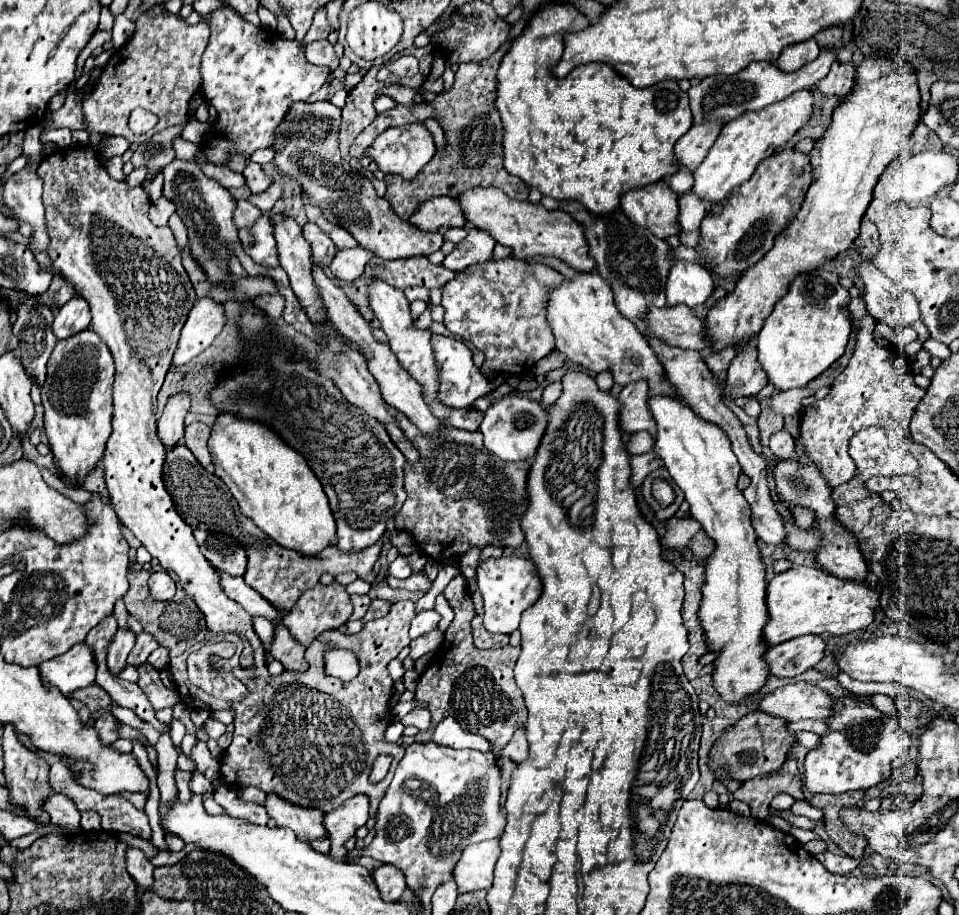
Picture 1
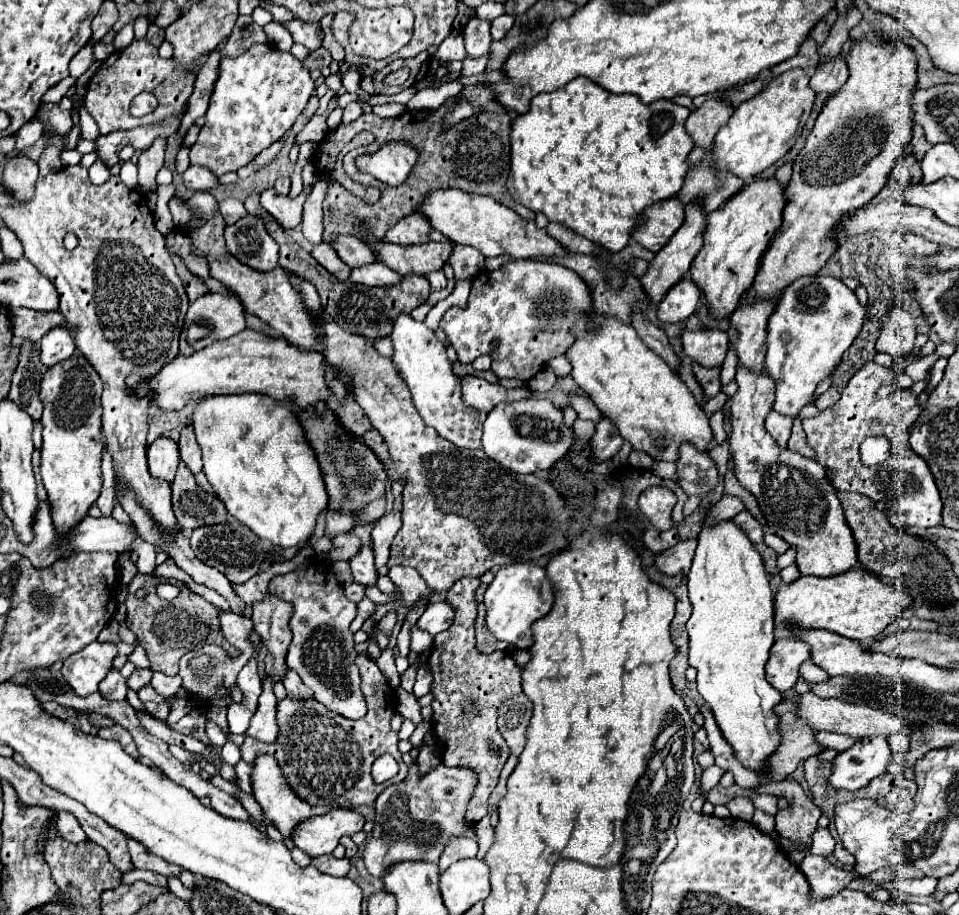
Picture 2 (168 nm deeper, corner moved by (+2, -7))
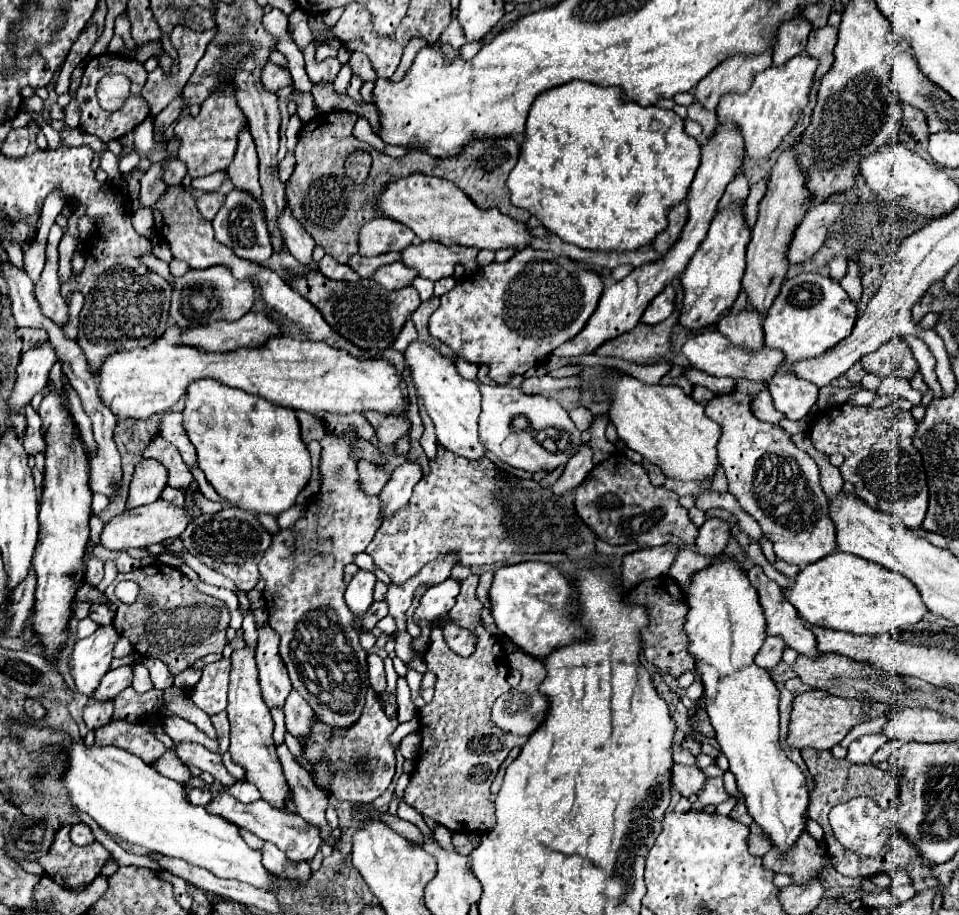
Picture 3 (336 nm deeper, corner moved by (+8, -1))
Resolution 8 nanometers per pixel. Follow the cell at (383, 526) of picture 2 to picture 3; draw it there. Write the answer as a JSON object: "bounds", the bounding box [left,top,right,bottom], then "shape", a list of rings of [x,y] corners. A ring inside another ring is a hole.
{"bounds":[379,460,423,516],"shape":[[[405,460],[401,466],[397,466],[391,474],[391,480],[385,484],[385,488],[379,494],[379,498],[385,506],[383,516],[389,516],[389,514],[397,512],[397,508],[405,506],[411,498],[413,486],[421,478],[423,478],[423,472],[421,472],[421,466],[417,462]]]}

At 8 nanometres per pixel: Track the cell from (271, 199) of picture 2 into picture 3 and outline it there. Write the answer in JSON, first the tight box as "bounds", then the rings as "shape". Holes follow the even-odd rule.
{"bounds":[277,208,315,264],"shape":[[[285,208],[285,212],[281,214],[277,226],[281,228],[281,234],[285,236],[285,246],[287,250],[301,262],[301,264],[309,264],[311,256],[313,256],[313,248],[315,248],[315,240],[301,228],[301,224],[297,224],[297,220],[293,220],[289,208]]]}

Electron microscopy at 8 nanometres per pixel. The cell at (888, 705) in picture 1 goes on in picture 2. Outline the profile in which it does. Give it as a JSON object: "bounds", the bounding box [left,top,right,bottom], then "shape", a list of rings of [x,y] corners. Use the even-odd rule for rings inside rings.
{"bounds":[888,733,909,762],"shape":[[[902,733],[892,734],[888,737],[891,742],[891,748],[893,748],[893,754],[895,754],[895,762],[901,762],[905,752],[909,750],[909,738],[903,736]]]}

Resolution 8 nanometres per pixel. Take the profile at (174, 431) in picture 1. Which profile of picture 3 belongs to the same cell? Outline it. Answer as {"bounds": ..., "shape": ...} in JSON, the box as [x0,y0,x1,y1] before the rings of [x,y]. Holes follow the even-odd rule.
{"bounds":[125,460,167,510],"shape":[[[141,460],[131,480],[125,510],[133,510],[157,500],[167,484],[167,472],[155,460]]]}

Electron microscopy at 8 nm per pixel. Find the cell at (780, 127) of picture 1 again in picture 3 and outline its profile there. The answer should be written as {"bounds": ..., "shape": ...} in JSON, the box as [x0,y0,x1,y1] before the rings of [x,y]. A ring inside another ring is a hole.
{"bounds":[717,54,817,158],"shape":[[[799,54],[793,56],[783,66],[769,66],[767,70],[757,74],[747,92],[743,94],[729,92],[721,98],[717,106],[717,116],[721,122],[731,120],[733,124],[737,124],[737,128],[743,132],[745,152],[749,158],[769,156],[781,144],[783,136],[789,134],[791,128],[797,124],[801,110],[807,106],[807,96],[813,84],[815,68],[817,68],[815,58],[807,54]]]}

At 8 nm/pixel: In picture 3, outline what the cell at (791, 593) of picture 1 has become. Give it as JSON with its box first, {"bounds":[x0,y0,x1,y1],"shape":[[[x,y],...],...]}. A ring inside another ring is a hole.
{"bounds":[787,552,927,634],"shape":[[[839,552],[805,566],[789,588],[787,600],[797,608],[803,620],[853,634],[891,632],[907,624],[917,624],[927,612],[927,606],[911,580],[877,564],[869,564],[859,556]]]}

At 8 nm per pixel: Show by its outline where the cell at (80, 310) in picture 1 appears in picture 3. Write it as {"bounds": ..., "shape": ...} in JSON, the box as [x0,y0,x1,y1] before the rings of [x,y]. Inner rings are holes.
{"bounds":[9,342,57,412],"shape":[[[49,342],[39,344],[33,350],[27,350],[21,356],[21,362],[17,366],[17,378],[13,386],[13,394],[9,396],[9,412],[25,412],[25,406],[31,402],[31,398],[45,388],[49,370],[57,362],[53,346]]]}

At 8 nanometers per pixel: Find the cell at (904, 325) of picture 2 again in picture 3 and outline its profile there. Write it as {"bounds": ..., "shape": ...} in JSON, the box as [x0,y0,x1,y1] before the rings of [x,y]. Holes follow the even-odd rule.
{"bounds":[861,338,919,380],"shape":[[[891,338],[879,350],[863,356],[861,364],[865,372],[877,374],[881,378],[899,376],[911,380],[913,374],[919,370],[919,364],[915,362],[909,346],[901,338]]]}

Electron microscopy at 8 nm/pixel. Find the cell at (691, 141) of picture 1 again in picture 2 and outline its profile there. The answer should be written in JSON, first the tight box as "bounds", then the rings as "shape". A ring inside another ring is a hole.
{"bounds":[685,96,733,150],"shape":[[[709,96],[701,108],[689,114],[685,122],[685,130],[695,146],[707,150],[711,148],[717,130],[723,124],[727,124],[731,114],[733,114],[733,106],[729,106],[723,96]]]}

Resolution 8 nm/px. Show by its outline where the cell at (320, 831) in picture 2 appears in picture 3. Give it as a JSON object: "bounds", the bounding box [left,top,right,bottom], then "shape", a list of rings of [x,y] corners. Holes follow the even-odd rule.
{"bounds":[205,790,323,862],"shape":[[[217,790],[217,794],[211,798],[209,806],[205,806],[205,808],[209,808],[209,814],[221,816],[223,820],[227,820],[227,822],[231,822],[235,826],[253,832],[261,840],[275,844],[281,852],[285,852],[287,860],[291,860],[291,862],[311,860],[317,854],[319,846],[323,844],[317,828],[313,828],[311,824],[305,824],[305,820],[301,820],[301,816],[297,816],[295,812],[277,810],[271,804],[267,804],[265,800],[257,800],[257,802],[251,802],[251,804],[243,804],[243,802],[235,800],[227,790]]]}

